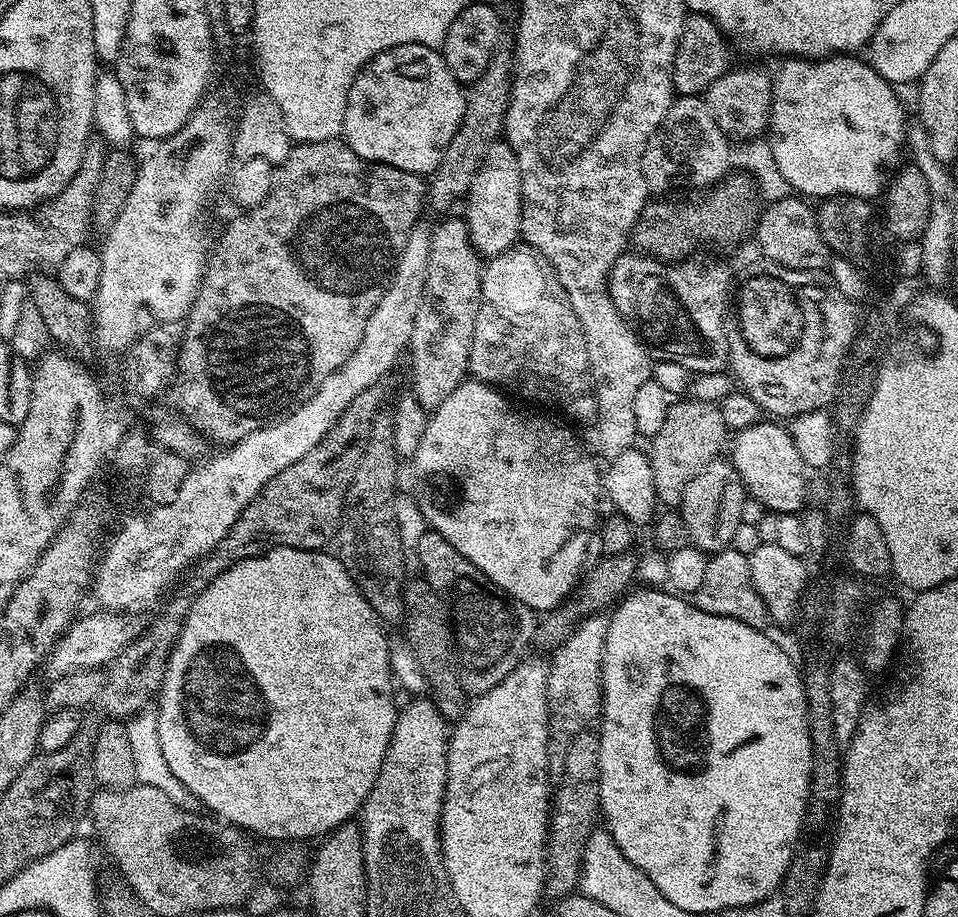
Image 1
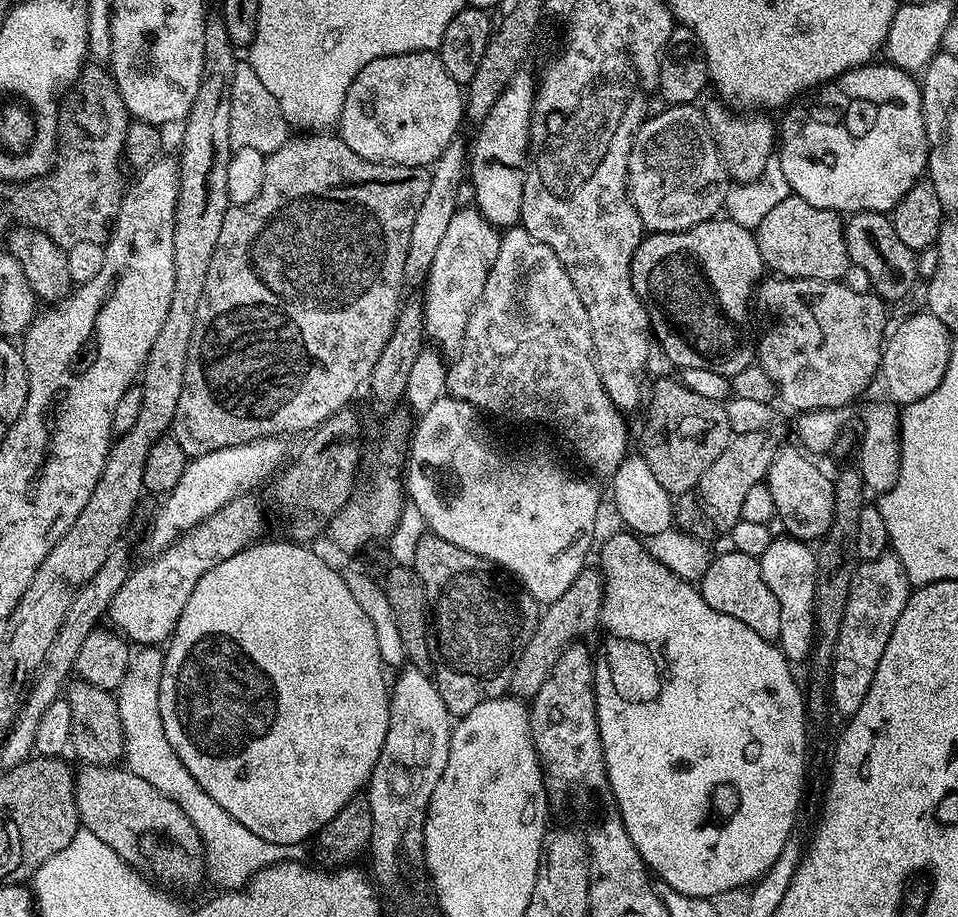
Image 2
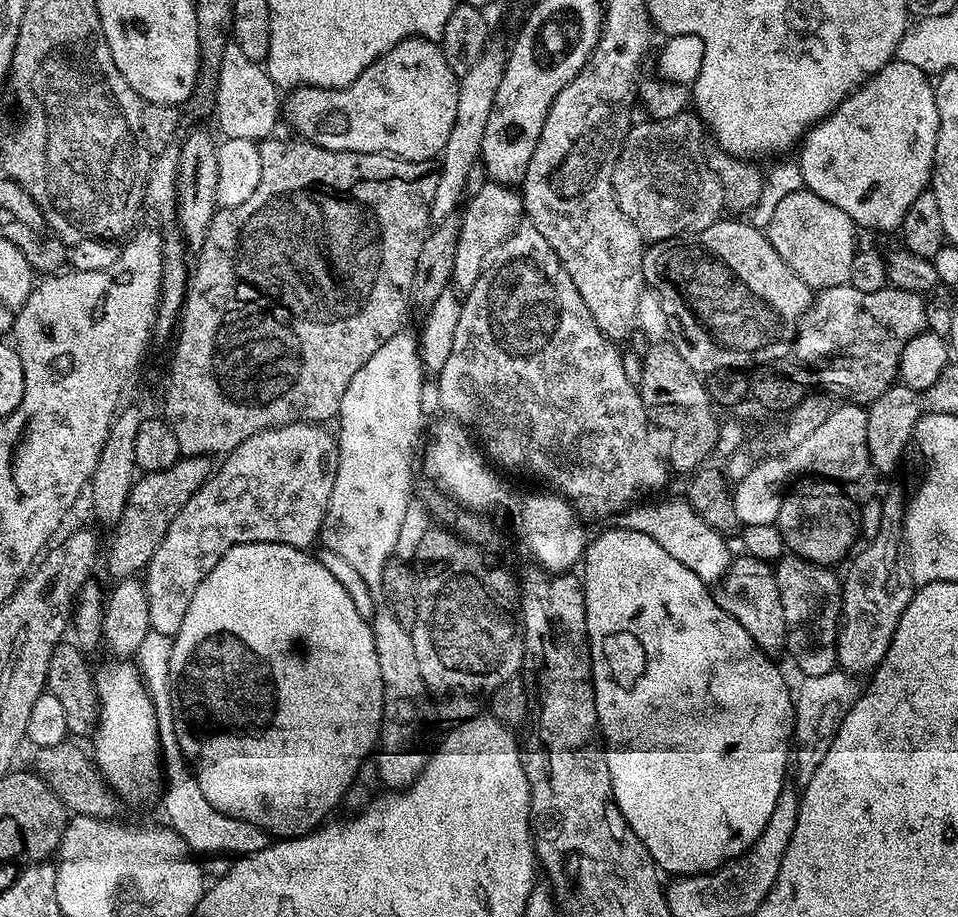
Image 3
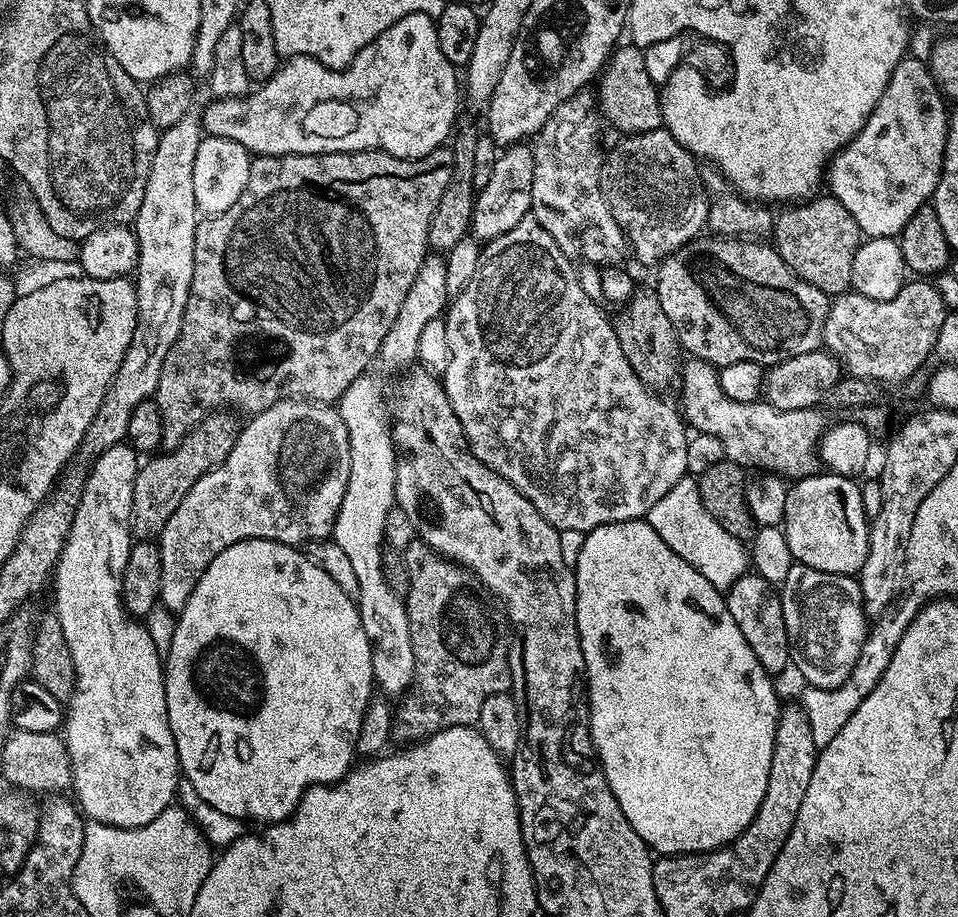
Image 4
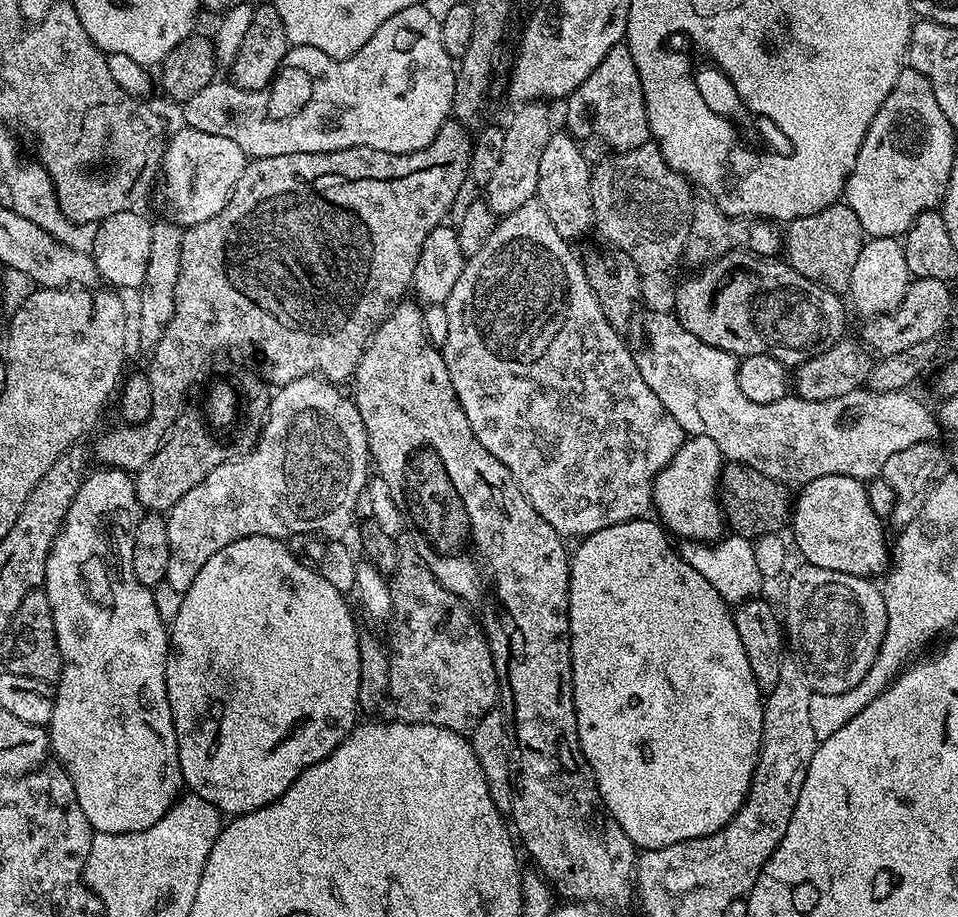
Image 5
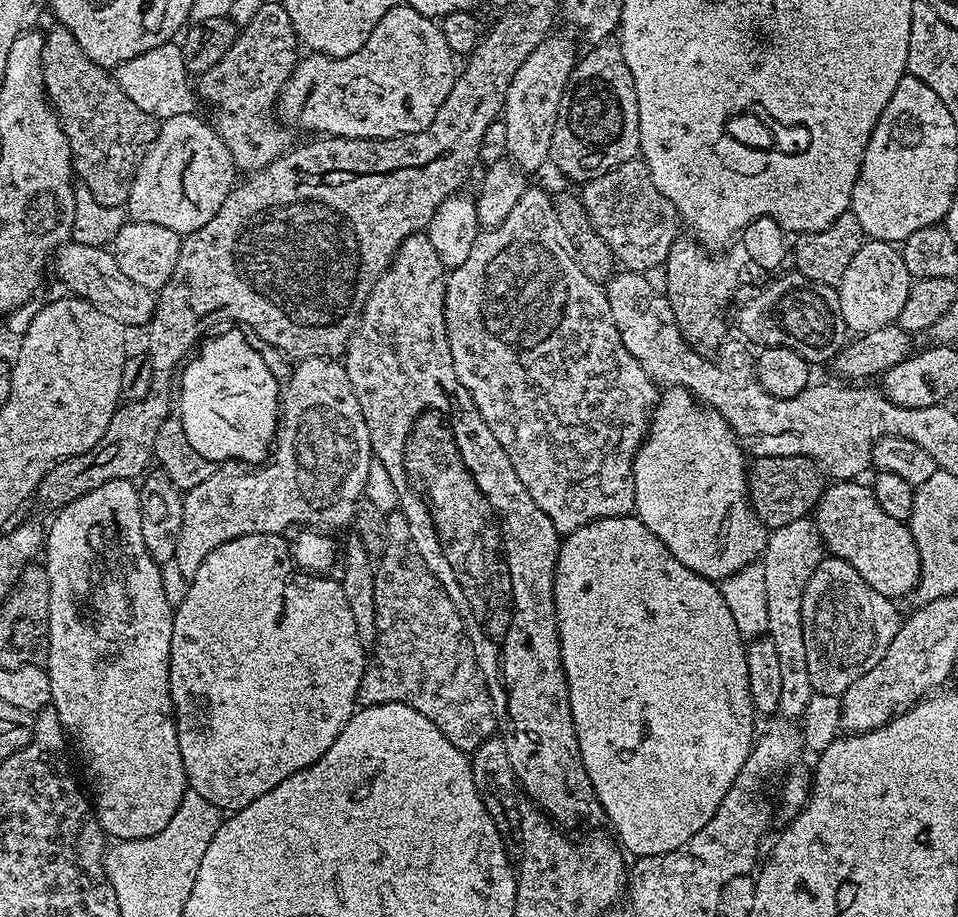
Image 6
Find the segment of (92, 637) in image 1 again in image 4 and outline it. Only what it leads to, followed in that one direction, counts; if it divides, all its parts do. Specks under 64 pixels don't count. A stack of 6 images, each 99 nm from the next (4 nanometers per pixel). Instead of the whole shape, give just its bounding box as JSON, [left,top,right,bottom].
[158,398,350,614]

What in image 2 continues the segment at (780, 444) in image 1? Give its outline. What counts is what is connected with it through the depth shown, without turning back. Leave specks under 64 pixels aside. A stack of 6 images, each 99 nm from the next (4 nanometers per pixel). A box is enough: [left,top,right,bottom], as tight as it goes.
[766,446,834,542]

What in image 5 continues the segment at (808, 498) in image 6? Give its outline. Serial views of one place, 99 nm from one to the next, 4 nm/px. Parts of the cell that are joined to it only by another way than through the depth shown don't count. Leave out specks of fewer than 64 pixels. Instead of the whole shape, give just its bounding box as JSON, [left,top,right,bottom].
[718,463,794,538]

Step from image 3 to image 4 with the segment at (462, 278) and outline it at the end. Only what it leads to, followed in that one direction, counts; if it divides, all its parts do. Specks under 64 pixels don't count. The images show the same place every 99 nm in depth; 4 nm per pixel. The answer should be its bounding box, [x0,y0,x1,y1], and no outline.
[471,143,534,242]

